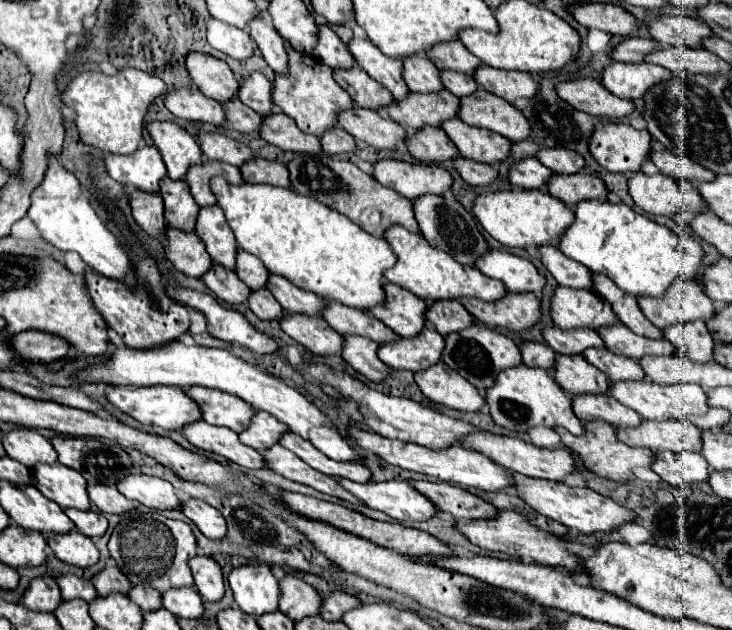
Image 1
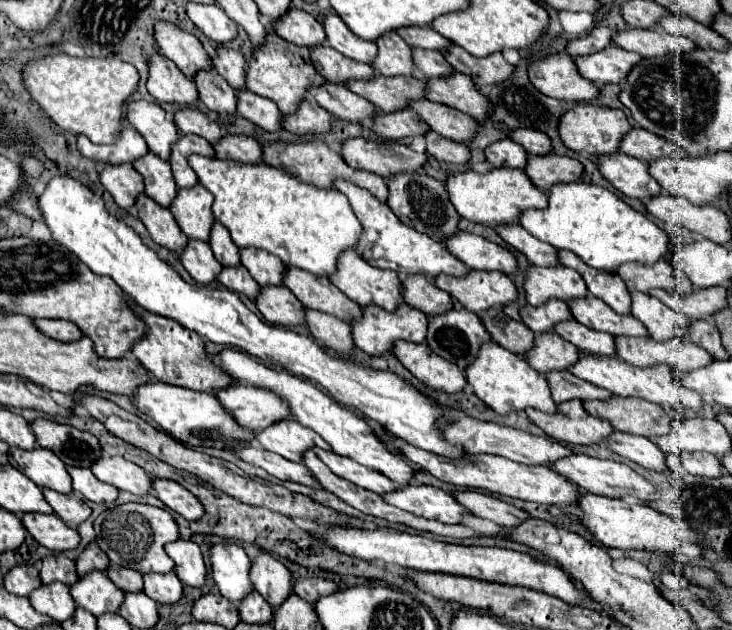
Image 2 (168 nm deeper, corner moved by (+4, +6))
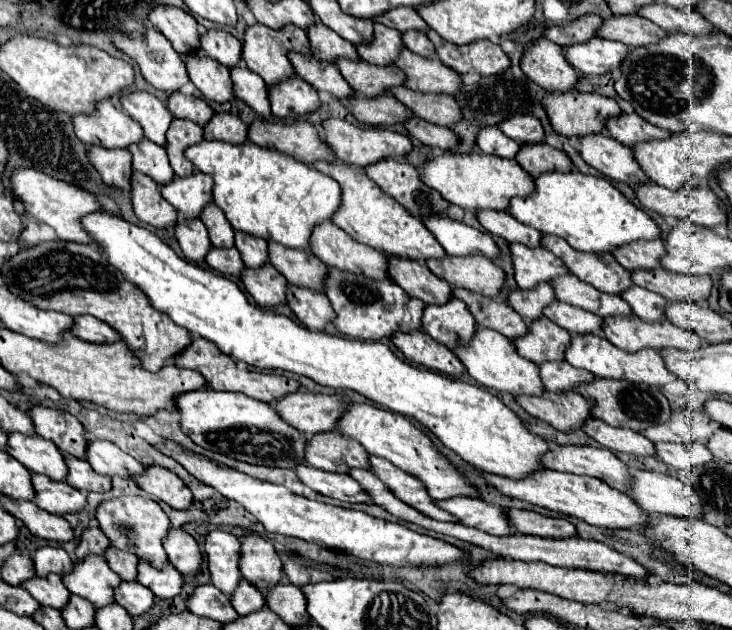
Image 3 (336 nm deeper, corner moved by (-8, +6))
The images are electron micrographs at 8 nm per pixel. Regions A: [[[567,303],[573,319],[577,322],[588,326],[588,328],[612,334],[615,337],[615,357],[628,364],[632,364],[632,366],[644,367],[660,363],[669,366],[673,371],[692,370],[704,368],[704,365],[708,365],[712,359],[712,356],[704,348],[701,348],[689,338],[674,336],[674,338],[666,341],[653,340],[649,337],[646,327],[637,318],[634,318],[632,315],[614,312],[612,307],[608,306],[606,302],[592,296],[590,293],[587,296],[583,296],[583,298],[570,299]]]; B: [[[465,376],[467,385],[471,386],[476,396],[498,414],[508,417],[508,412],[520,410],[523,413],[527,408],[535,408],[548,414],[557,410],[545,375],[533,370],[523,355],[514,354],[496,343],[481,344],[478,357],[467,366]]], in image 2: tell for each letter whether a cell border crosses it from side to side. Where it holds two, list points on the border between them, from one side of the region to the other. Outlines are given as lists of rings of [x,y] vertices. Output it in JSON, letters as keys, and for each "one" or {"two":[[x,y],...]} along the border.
{"A":{"two":[[614,336],[623,334],[648,337]]},"B":"one"}

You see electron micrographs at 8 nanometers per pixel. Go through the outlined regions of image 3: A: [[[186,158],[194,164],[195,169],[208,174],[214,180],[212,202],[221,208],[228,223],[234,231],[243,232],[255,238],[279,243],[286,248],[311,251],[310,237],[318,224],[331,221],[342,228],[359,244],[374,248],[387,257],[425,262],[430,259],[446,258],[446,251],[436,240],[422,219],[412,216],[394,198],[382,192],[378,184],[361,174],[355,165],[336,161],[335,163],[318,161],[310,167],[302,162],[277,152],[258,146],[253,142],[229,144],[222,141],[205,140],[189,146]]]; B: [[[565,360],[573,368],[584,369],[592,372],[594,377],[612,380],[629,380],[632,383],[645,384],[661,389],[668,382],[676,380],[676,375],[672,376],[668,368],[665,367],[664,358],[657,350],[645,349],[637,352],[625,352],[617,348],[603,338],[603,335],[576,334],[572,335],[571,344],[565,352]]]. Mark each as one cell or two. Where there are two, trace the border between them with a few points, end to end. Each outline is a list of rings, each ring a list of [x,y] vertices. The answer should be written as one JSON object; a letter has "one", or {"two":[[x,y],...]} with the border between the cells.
{"A":{"two":[[313,167],[330,176],[340,188],[340,205],[331,217],[331,220]]},"B":"one"}

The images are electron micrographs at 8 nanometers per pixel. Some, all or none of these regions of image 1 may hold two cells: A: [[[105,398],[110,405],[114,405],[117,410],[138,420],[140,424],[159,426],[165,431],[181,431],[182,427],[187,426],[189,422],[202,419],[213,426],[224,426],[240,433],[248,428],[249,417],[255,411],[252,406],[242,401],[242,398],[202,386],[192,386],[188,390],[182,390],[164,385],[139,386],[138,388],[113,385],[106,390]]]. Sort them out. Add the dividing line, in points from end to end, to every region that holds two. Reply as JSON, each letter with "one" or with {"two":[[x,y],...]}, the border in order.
{"A":{"two":[[183,390],[197,405],[201,418]]}}

